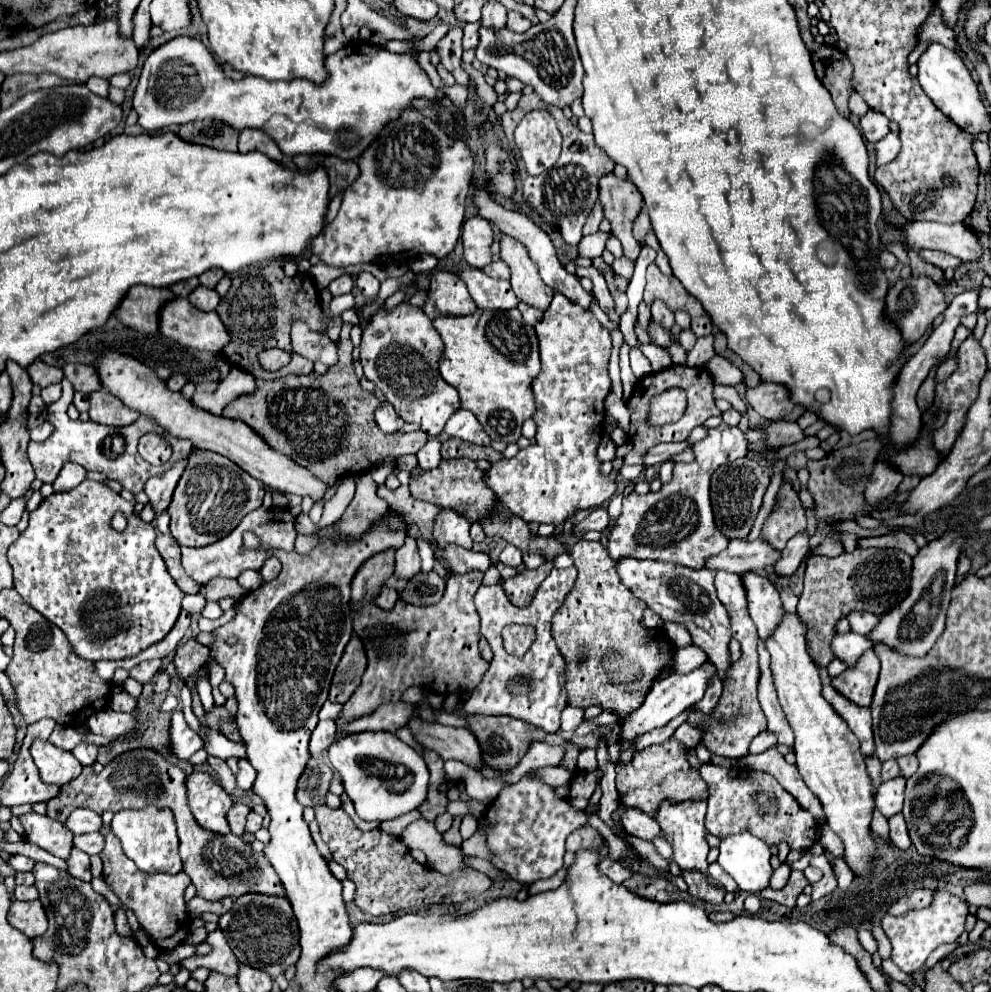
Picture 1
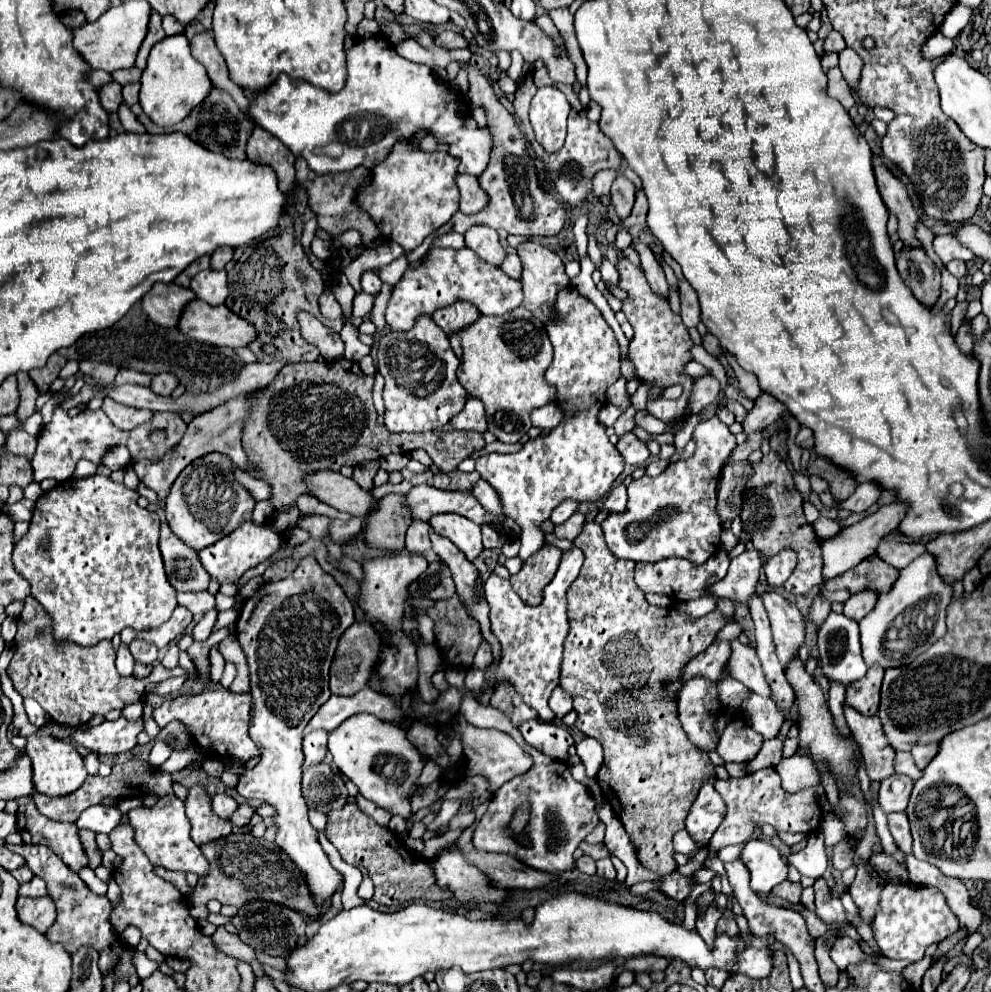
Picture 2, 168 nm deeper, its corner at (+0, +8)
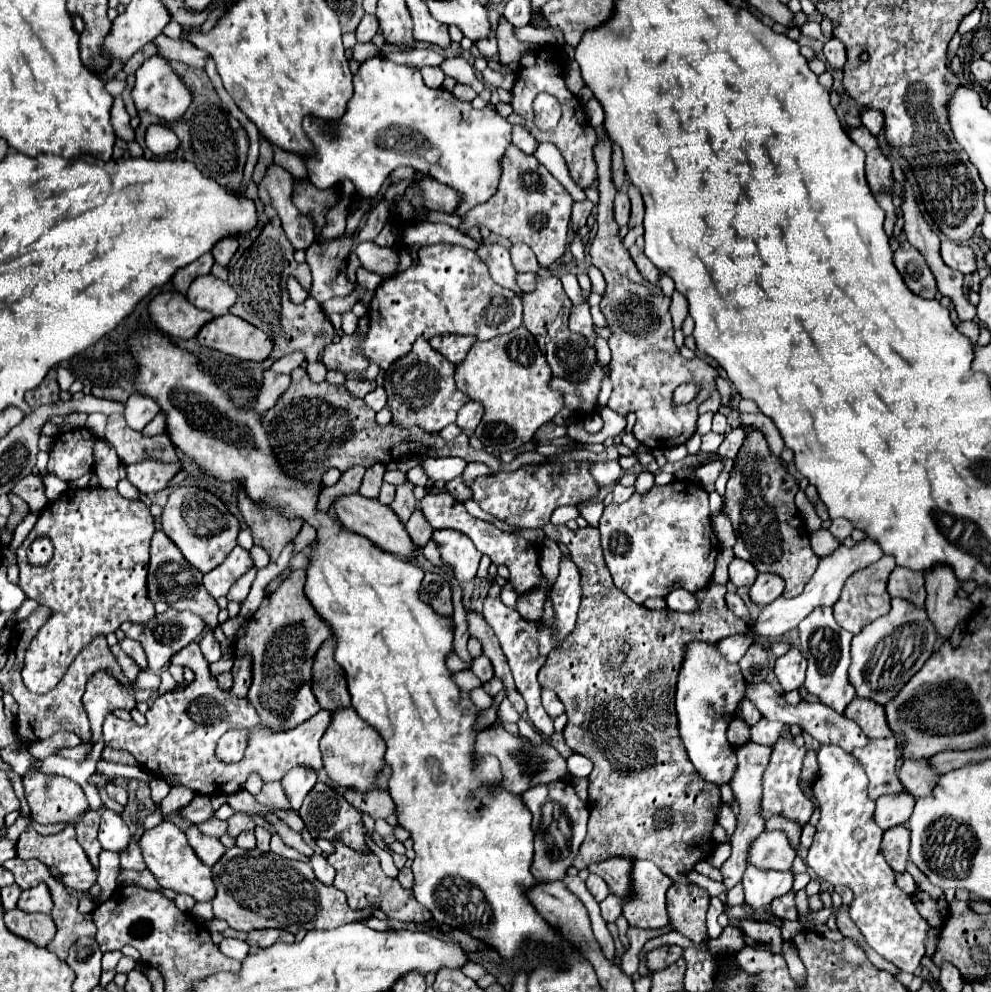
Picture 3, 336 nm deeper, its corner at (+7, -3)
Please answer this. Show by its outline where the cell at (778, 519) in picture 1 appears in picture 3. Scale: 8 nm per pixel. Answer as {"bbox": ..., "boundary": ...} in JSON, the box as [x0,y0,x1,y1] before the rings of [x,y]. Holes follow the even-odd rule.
{"bbox":[725,425,819,597],"boundary":[[[741,425],[741,429],[745,429],[745,441],[731,469],[725,505],[737,535],[733,551],[735,557],[753,563],[757,571],[779,575],[785,581],[783,597],[797,597],[803,593],[819,563],[819,557],[809,547],[805,521],[793,503],[799,491],[797,479],[783,467],[781,459],[769,451],[761,431],[749,425]]]}

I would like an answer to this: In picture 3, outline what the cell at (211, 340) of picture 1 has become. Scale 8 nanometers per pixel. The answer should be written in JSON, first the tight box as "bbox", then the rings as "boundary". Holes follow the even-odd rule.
{"bbox":[197,313,275,361],"boundary":[[[231,313],[209,321],[209,325],[203,325],[197,339],[205,347],[245,361],[265,361],[275,345],[273,339],[261,329],[241,321],[241,317]]]}

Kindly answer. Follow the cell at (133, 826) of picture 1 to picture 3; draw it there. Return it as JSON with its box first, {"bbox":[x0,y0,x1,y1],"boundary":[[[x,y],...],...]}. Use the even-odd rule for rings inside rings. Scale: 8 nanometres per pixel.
{"bbox":[139,821,217,901],"boundary":[[[163,821],[161,825],[145,831],[139,845],[141,845],[143,857],[145,857],[147,869],[155,875],[157,883],[163,889],[173,889],[175,893],[187,893],[195,901],[211,901],[217,895],[213,877],[211,877],[211,867],[201,863],[201,859],[195,855],[193,847],[187,843],[185,833],[175,823]]]}

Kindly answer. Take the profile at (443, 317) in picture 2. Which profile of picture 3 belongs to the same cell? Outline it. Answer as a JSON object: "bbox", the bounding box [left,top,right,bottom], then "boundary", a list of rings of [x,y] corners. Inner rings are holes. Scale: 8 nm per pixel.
{"bbox":[431,335,475,365],"boundary":[[[445,335],[445,337],[433,337],[431,347],[439,351],[443,357],[447,357],[451,363],[459,365],[465,355],[469,353],[471,345],[475,343],[475,337],[457,337],[457,335]]]}

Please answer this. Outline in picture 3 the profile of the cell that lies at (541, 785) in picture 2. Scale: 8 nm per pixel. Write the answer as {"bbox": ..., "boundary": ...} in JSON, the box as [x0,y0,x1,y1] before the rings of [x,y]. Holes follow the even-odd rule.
{"bbox":[523,781,615,961],"boundary":[[[569,781],[537,785],[529,791],[525,791],[523,801],[529,807],[529,811],[533,813],[533,831],[535,831],[535,861],[531,867],[533,875],[541,881],[563,881],[567,885],[567,889],[571,889],[571,893],[575,893],[583,901],[583,905],[589,911],[591,923],[593,923],[595,939],[599,941],[603,953],[613,961],[615,959],[615,945],[613,945],[611,933],[607,931],[607,923],[603,921],[603,917],[599,913],[599,903],[587,891],[585,881],[581,881],[579,877],[567,875],[567,867],[571,865],[573,857],[577,855],[579,845],[583,843],[585,833],[587,833],[587,821],[589,821],[587,803],[579,799],[579,795],[575,793],[575,789]]]}

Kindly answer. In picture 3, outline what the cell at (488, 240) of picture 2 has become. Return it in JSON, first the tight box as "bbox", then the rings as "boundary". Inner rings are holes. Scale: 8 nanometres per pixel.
{"bbox":[477,243,523,297],"boundary":[[[483,243],[479,249],[477,249],[479,257],[487,263],[489,267],[489,273],[493,277],[495,283],[499,283],[501,287],[505,289],[511,289],[515,295],[523,297],[523,291],[519,289],[517,285],[517,271],[511,263],[511,257],[509,257],[509,251],[503,247],[503,245],[489,245],[489,243]]]}

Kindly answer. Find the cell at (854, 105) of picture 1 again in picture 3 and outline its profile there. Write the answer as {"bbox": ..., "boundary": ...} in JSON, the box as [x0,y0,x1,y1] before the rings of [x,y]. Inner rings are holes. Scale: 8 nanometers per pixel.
{"bbox":[825,39,845,69],"boundary":[[[831,39],[825,43],[825,59],[831,67],[835,69],[841,69],[845,65],[845,45],[839,41],[839,39]]]}

